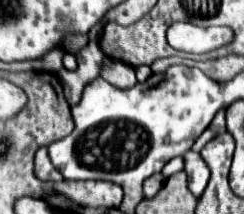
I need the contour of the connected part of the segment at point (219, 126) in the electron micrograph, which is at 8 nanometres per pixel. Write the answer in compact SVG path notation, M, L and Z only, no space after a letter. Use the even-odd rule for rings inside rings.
M220 109L218 113L216 113L216 117L212 119L212 123L206 127L206 131L196 139L196 143L194 143L194 147L192 147L192 151L200 151L210 139L214 139L216 135L220 135L220 133L224 133L226 131L226 121L224 121L224 109Z

